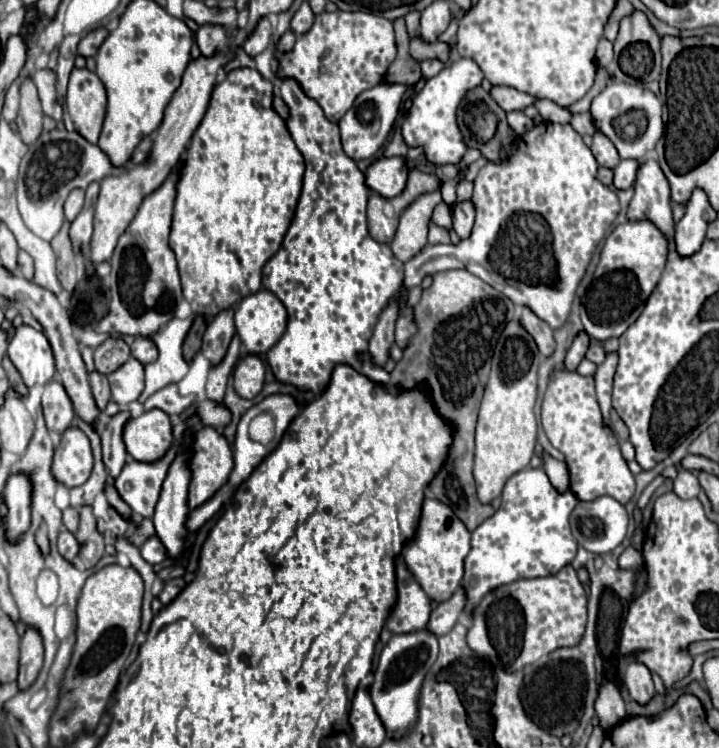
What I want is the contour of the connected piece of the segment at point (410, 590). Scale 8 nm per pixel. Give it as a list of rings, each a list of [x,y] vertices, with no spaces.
[[[396,559],[396,583],[398,583],[398,601],[386,621],[386,627],[392,633],[412,633],[428,625],[430,619],[430,599],[410,575],[404,565],[404,559]]]

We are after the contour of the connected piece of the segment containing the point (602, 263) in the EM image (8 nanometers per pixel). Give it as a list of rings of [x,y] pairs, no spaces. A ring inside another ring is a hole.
[[[626,221],[608,235],[580,311],[582,325],[592,339],[606,341],[620,337],[638,319],[660,279],[666,255],[668,243],[650,221]]]

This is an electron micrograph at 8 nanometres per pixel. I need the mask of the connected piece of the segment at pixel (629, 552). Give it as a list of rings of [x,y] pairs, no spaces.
[[[629,546],[624,550],[618,559],[621,569],[636,569],[644,566],[644,560],[641,551],[637,551]]]

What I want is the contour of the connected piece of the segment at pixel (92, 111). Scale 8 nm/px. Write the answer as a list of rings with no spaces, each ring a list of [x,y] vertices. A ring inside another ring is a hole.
[[[74,69],[70,73],[65,101],[64,126],[68,131],[77,131],[90,143],[98,143],[102,123],[106,117],[106,89],[96,73],[88,69]]]

